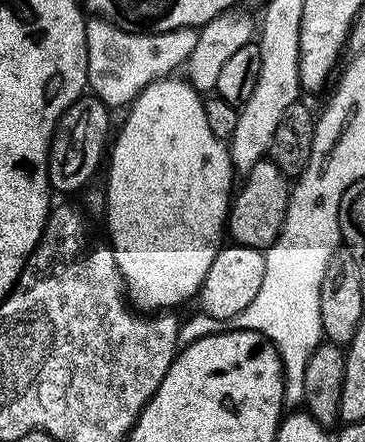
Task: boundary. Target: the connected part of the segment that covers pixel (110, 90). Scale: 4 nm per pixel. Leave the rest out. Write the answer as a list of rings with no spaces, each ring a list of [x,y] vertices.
[[[91,21],[87,24],[87,82],[86,86],[109,109],[126,108],[131,100],[154,83],[184,66],[193,53],[194,27],[182,27],[176,31],[136,33],[124,27],[115,27],[106,21]]]

